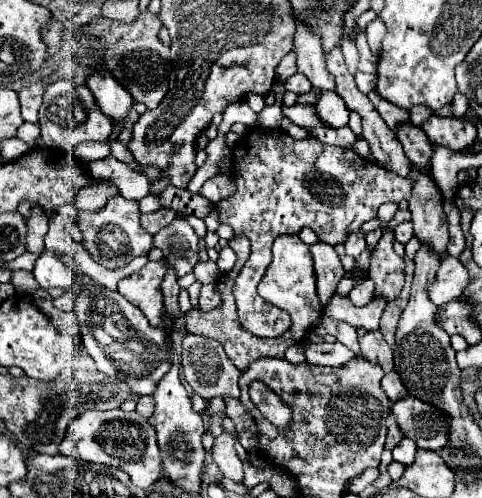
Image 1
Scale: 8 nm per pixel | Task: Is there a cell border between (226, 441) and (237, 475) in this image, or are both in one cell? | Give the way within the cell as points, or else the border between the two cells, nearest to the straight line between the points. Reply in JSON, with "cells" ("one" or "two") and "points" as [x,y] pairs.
{"cells":"one","points":[[228,458]]}

